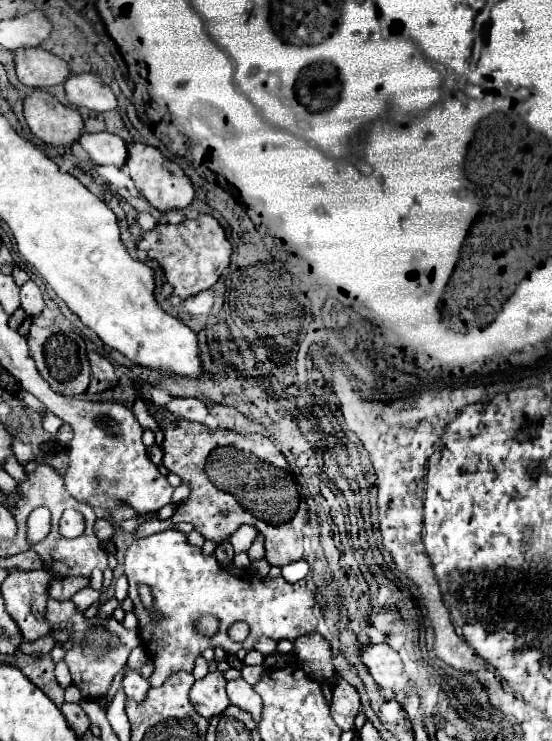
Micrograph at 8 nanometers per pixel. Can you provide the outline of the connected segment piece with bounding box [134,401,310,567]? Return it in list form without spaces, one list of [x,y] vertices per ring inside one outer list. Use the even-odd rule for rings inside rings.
[[[152,401],[146,405],[164,433],[162,465],[168,471],[178,473],[182,481],[188,481],[192,485],[192,493],[176,507],[170,519],[144,521],[134,533],[136,539],[150,537],[186,521],[192,523],[206,539],[222,543],[242,523],[250,523],[264,535],[264,557],[270,565],[284,567],[296,559],[302,559],[304,527],[310,523],[308,505],[298,491],[286,457],[268,437],[260,433],[240,435],[236,431],[208,429],[202,423],[176,419],[164,405],[156,405]]]

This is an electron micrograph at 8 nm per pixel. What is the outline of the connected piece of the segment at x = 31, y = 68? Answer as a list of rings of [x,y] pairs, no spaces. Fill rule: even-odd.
[[[18,49],[16,53],[16,73],[18,81],[26,87],[44,89],[52,85],[62,85],[70,77],[70,65],[44,51],[44,49]]]

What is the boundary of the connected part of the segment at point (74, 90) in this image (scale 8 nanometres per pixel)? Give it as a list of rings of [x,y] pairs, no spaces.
[[[80,73],[72,75],[66,83],[66,97],[76,107],[86,107],[92,111],[110,111],[116,107],[116,97],[112,89],[102,83],[96,73]]]

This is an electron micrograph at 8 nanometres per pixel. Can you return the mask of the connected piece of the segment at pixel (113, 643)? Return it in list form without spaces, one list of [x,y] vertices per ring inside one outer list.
[[[48,597],[48,625],[66,627],[68,623],[72,623],[72,649],[66,651],[64,661],[72,673],[72,683],[76,683],[84,699],[100,699],[108,693],[114,675],[126,665],[130,651],[142,643],[140,633],[138,629],[128,631],[114,617],[86,619],[82,611],[76,611],[76,605],[72,601],[56,601]]]

